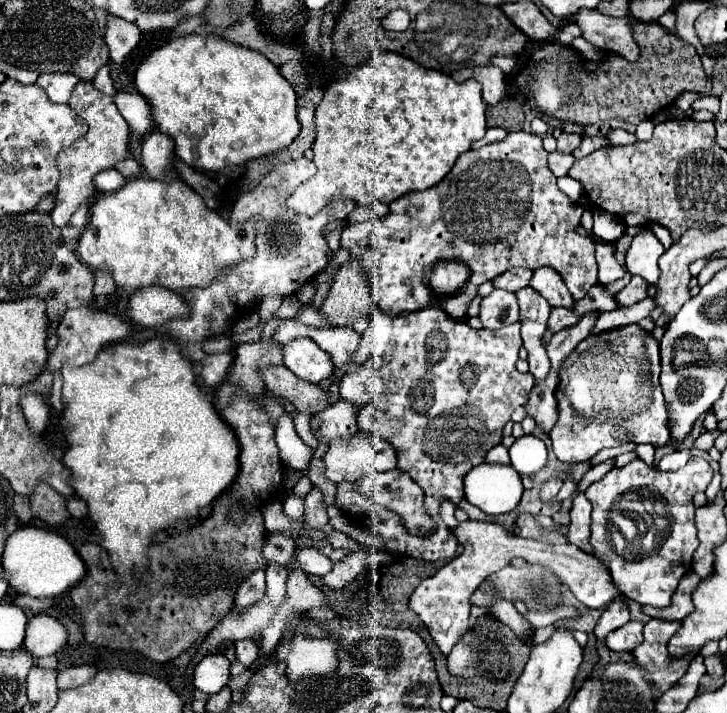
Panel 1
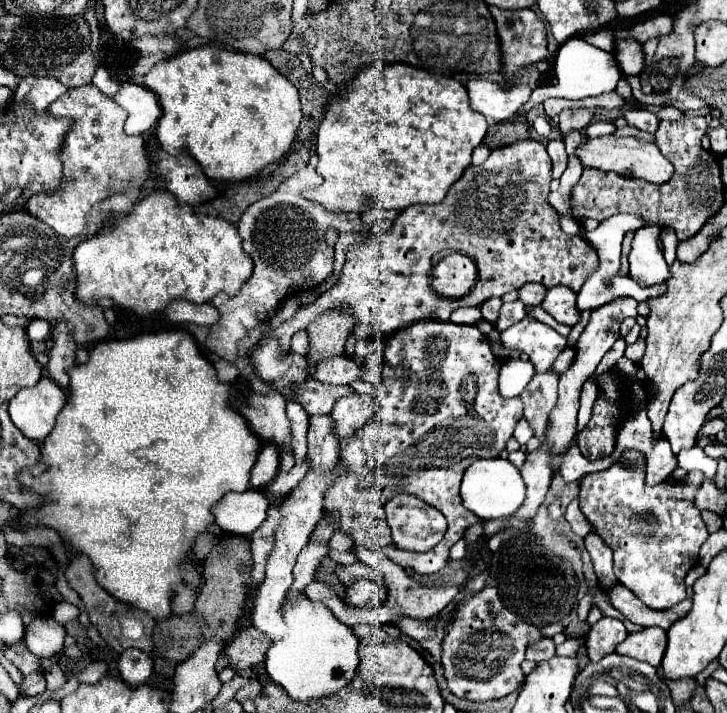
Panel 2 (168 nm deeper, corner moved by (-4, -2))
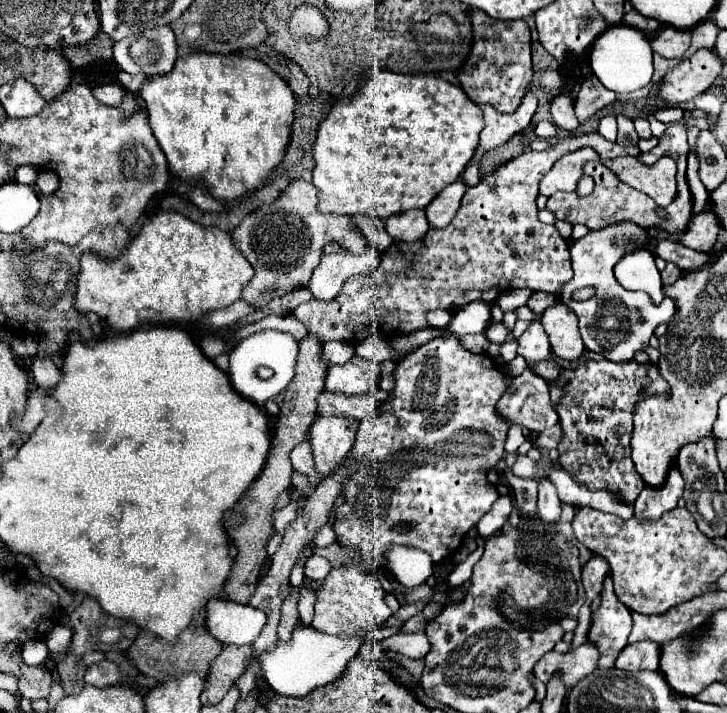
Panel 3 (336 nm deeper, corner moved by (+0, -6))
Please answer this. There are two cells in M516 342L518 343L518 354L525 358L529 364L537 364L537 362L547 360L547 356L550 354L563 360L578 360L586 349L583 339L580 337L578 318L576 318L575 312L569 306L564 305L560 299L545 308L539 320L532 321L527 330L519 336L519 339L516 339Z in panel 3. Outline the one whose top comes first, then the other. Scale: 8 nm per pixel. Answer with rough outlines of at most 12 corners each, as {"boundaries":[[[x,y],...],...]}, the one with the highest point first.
{"boundaries":[[[560,299],[539,318],[552,354],[578,360],[586,349],[578,318]],[[540,320],[516,339],[529,364],[547,360],[551,341]]]}

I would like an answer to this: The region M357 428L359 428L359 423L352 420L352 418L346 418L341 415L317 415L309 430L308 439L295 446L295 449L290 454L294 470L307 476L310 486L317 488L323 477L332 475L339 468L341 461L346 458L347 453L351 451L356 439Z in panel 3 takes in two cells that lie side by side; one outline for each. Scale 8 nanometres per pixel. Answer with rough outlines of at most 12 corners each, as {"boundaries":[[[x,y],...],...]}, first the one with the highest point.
{"boundaries":[[[318,416],[309,430],[320,477],[351,451],[358,421]],[[310,439],[290,454],[294,470],[317,488],[323,477],[315,467]]]}

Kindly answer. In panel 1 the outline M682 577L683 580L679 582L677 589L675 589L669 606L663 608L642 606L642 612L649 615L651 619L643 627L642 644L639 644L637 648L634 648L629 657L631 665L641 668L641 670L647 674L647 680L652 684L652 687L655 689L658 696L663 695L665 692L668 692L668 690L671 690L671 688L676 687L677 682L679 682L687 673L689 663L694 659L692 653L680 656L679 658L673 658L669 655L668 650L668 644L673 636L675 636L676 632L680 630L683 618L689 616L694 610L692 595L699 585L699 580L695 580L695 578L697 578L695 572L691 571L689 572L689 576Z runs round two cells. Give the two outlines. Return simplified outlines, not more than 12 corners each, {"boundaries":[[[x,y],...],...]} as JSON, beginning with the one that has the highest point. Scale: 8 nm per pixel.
{"boundaries":[[[692,571],[682,577],[669,606],[642,606],[642,612],[664,621],[682,621],[694,610],[699,585]],[[651,618],[629,657],[658,696],[676,687],[692,653],[668,644],[682,621]]]}

